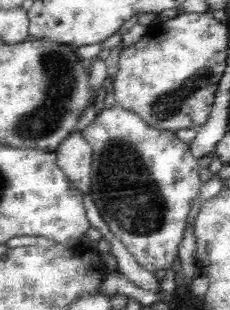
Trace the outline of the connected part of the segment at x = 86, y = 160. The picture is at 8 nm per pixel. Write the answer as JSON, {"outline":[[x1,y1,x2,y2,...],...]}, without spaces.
{"outline":[[75,129,53,153,70,187,82,196,89,194,92,185,93,148,81,131]]}

